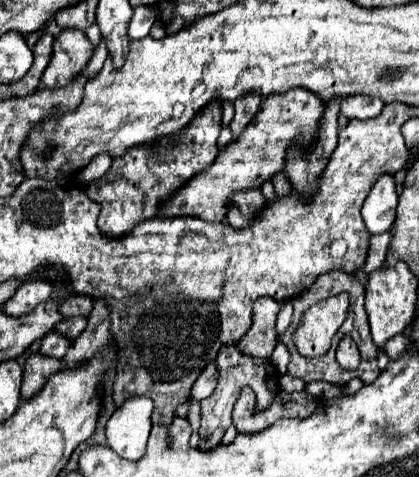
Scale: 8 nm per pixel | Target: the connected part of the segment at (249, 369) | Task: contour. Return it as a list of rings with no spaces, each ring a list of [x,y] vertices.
[[[238,342],[222,346],[214,362],[216,362],[216,368],[218,368],[218,386],[216,386],[212,396],[208,396],[206,400],[200,402],[202,404],[202,424],[200,424],[200,430],[198,430],[198,434],[200,434],[198,450],[212,450],[212,448],[216,448],[222,442],[222,436],[224,436],[226,428],[230,426],[232,406],[236,402],[236,396],[240,394],[240,390],[244,386],[252,386],[252,390],[256,394],[256,412],[266,410],[272,404],[274,396],[278,394],[278,372],[270,364],[270,360],[262,360],[262,358],[254,358],[254,356],[244,354],[238,348]]]

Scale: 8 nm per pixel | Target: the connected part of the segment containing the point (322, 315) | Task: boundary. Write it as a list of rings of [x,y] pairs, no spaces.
[[[346,293],[331,296],[304,312],[292,334],[296,350],[302,356],[324,356],[328,352],[332,336],[347,318],[347,297]]]

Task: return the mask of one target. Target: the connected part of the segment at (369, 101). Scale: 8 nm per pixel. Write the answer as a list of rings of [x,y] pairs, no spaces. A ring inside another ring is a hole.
[[[348,96],[342,100],[340,112],[348,118],[358,118],[358,120],[368,120],[374,118],[382,112],[384,102],[378,98],[368,98],[368,96]]]

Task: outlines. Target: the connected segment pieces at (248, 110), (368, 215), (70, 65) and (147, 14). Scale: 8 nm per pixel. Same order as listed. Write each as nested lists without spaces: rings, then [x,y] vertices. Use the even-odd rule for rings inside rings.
[[[246,94],[244,98],[240,98],[240,100],[234,102],[236,114],[234,114],[234,120],[230,122],[232,140],[236,140],[242,134],[242,130],[246,128],[246,124],[250,124],[250,120],[256,116],[260,104],[262,104],[262,98],[258,94],[252,94],[252,96]]]
[[[384,174],[378,178],[378,182],[370,190],[362,206],[362,218],[366,222],[366,228],[372,234],[388,232],[396,218],[396,204],[398,204],[398,194],[394,176]]]
[[[62,30],[54,40],[52,60],[42,74],[42,84],[38,88],[64,88],[80,74],[80,70],[92,58],[92,44],[84,32]]]
[[[148,6],[134,8],[132,20],[128,24],[128,40],[146,38],[154,22],[156,22],[156,10],[154,8],[148,8]]]

